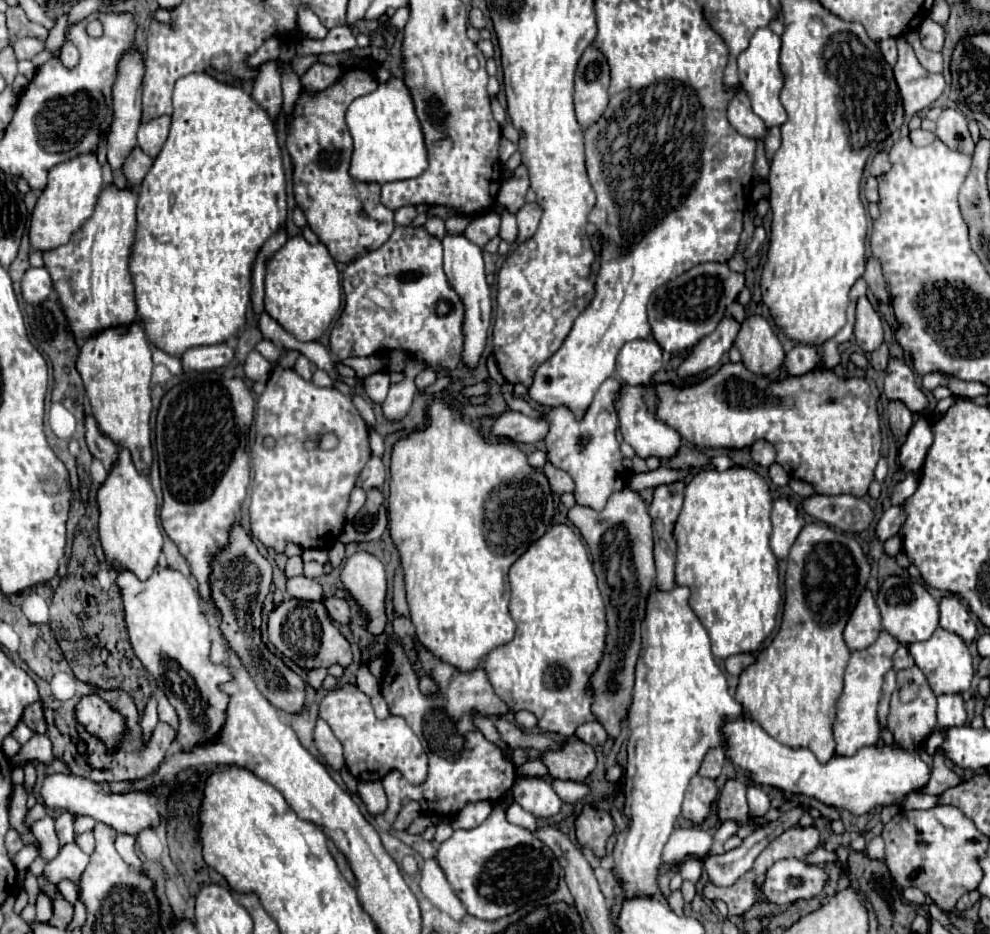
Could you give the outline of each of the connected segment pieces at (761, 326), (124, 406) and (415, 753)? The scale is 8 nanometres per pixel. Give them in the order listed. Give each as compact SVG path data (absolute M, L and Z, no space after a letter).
M751 316L743 320L743 326L735 338L735 346L743 356L741 362L759 376L769 376L785 358L781 342L763 316Z
M139 324L129 328L113 328L85 340L79 352L77 370L83 378L87 398L93 406L93 416L101 434L109 436L117 446L127 448L137 470L141 474L149 474L153 462L149 426L153 360L143 328Z
M343 684L327 692L319 704L319 716L327 720L335 738L343 744L345 766L357 780L383 780L391 770L399 770L403 778L415 786L427 780L429 760L415 732L399 716L377 720L369 696L363 694L357 686Z

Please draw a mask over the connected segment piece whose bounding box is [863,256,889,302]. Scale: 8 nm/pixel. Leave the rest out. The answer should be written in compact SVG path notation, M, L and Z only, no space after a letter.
M869 256L867 260L867 270L863 274L863 280L867 282L867 286L873 290L873 294L877 296L879 302L889 302L889 292L885 288L885 280L883 280L883 274L881 274L881 264L877 258Z

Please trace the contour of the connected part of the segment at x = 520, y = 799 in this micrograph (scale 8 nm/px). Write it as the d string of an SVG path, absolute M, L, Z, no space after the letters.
M517 778L513 784L515 802L535 818L555 816L561 808L559 796L543 778Z

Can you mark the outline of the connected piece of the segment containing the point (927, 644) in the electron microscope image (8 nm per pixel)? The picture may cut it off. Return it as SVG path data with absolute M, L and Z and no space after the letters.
M937 628L929 640L911 644L909 652L911 652L915 664L925 674L931 690L937 696L939 694L963 694L969 690L971 680L973 680L973 660L971 660L967 644L957 634Z

